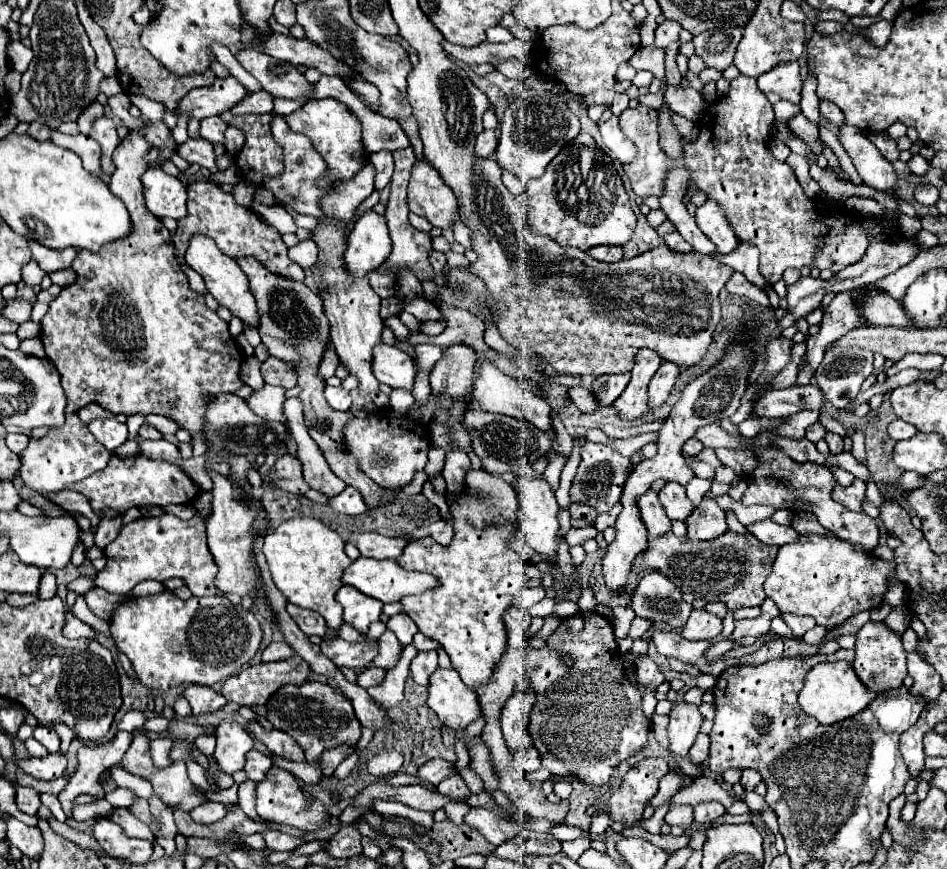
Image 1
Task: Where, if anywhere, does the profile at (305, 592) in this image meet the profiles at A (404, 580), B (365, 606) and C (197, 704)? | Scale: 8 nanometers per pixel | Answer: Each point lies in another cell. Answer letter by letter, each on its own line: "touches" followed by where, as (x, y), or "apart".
A: touches (343, 573)
B: touches (339, 603)
C: apart

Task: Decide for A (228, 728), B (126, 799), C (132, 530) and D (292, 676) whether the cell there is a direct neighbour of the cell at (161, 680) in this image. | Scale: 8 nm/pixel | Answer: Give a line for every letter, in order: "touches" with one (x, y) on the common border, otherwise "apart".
A: apart
B: apart
C: touches (206, 595)
D: touches (232, 675)

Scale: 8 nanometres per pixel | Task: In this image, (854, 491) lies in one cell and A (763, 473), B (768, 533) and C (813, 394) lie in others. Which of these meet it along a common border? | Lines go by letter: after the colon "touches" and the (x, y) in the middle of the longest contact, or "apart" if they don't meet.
A: touches (842, 503)
B: apart
C: apart

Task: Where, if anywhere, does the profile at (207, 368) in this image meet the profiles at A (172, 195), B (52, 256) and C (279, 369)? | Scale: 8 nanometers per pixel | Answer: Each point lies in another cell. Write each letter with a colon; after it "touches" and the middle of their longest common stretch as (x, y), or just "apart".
A: touches (143, 196)
B: touches (74, 258)
C: apart

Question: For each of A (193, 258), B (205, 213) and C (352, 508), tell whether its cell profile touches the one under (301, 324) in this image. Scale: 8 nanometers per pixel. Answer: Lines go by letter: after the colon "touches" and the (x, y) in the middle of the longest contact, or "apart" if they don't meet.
A: touches (250, 291)
B: touches (268, 270)
C: touches (360, 494)

